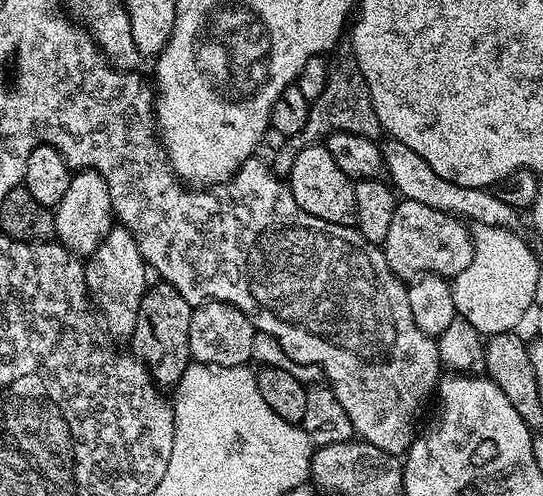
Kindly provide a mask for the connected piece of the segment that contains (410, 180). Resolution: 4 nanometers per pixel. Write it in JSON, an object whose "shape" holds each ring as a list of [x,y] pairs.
{"shape":[[[388,138],[386,142],[382,144],[385,175],[390,186],[403,199],[421,201],[421,205],[429,205],[429,209],[437,209],[441,213],[453,215],[460,221],[470,221],[475,225],[493,225],[508,229],[516,226],[514,224],[517,218],[515,208],[505,205],[505,201],[501,201],[501,197],[497,197],[494,190],[453,185],[453,181],[445,181],[445,177],[437,177],[437,173],[429,169],[429,164],[423,158],[417,157],[413,149],[401,145],[401,141]]]}

